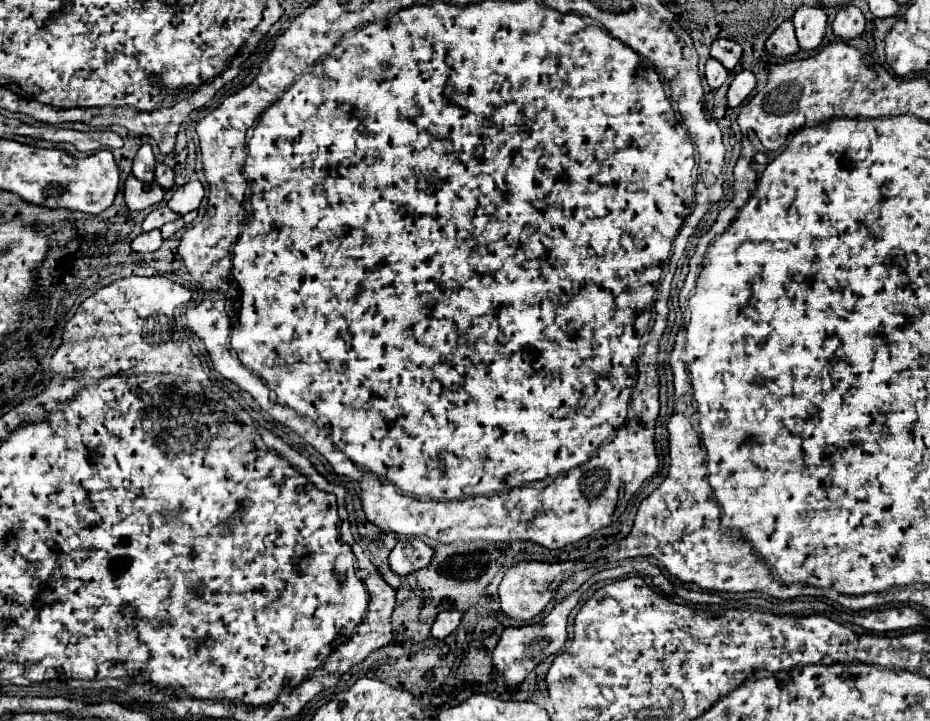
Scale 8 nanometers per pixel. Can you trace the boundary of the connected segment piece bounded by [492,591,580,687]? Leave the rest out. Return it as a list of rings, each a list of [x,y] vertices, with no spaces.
[[[580,591],[564,597],[562,601],[558,601],[554,605],[554,609],[544,617],[540,619],[538,623],[532,623],[532,625],[520,625],[520,627],[506,627],[492,657],[494,657],[494,665],[496,669],[506,677],[508,685],[510,687],[516,687],[524,681],[524,677],[538,665],[542,663],[546,657],[554,655],[556,651],[562,649],[562,645],[566,643],[568,639],[568,631],[566,631],[566,621],[568,621],[568,615],[570,611],[576,607],[576,603],[580,601]]]

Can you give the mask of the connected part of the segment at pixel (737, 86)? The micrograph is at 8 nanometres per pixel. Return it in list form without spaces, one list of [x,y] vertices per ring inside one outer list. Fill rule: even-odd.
[[[742,71],[734,77],[728,89],[728,105],[730,107],[740,107],[742,101],[754,91],[756,87],[756,77],[752,71]]]

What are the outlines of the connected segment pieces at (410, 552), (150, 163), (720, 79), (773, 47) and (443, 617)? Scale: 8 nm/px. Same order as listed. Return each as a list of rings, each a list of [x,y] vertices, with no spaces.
[[[420,539],[398,541],[390,553],[390,567],[398,575],[408,575],[430,565],[434,551]]]
[[[144,143],[136,157],[134,157],[134,177],[144,181],[144,183],[150,183],[154,181],[154,169],[156,169],[156,159],[154,159],[154,153],[152,153],[152,147],[148,143]]]
[[[710,57],[710,59],[706,61],[706,71],[704,71],[704,75],[706,75],[706,83],[710,85],[710,89],[718,89],[718,87],[726,81],[728,71],[724,69],[722,63],[718,63],[716,59]]]
[[[784,21],[766,41],[766,51],[776,57],[788,57],[800,51],[796,35],[794,35],[794,25],[792,21]]]
[[[458,609],[438,613],[436,619],[434,619],[434,625],[432,625],[432,635],[434,635],[436,639],[444,639],[444,637],[448,637],[448,635],[458,627],[462,615],[464,615],[464,613],[458,611]]]

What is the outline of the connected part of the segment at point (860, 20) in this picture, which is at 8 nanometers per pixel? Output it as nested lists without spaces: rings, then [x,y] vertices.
[[[846,7],[838,11],[832,23],[832,29],[834,29],[834,35],[840,39],[854,39],[864,33],[864,25],[866,25],[866,19],[862,11],[858,7]]]

